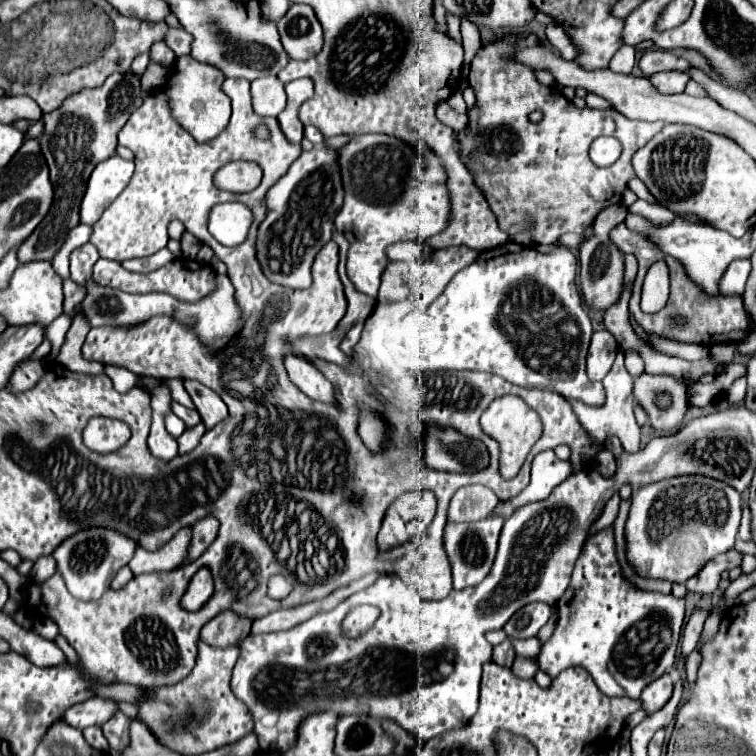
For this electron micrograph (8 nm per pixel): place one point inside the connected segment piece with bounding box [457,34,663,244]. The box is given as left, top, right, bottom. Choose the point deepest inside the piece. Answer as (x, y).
(540, 173)

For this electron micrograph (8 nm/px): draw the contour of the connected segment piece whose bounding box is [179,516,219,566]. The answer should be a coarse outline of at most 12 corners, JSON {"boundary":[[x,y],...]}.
{"boundary":[[205,516],[191,526],[187,558],[197,560],[215,540],[219,520]]}

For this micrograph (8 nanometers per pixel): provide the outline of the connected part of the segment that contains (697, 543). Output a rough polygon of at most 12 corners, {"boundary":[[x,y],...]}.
{"boundary":[[705,476],[639,488],[631,568],[683,584],[733,548],[741,494]]}

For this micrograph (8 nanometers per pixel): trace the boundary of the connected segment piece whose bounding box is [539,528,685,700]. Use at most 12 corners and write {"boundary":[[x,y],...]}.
{"boundary":[[587,540],[539,668],[635,700],[675,662],[685,600]]}

